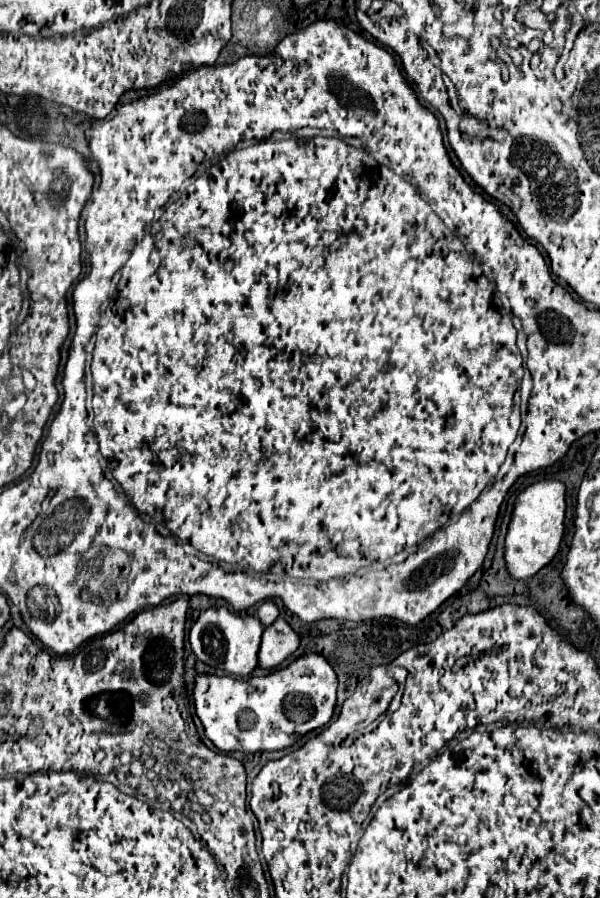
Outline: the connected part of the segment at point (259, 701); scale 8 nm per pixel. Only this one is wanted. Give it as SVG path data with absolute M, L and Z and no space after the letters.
M302 654L288 666L268 676L248 680L234 676L196 674L194 706L206 738L222 752L264 752L290 748L310 730L324 726L336 706L338 678L320 654Z

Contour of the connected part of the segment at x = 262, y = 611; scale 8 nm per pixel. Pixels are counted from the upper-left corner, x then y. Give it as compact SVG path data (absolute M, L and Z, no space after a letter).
M272 600L262 602L258 608L258 618L260 618L262 626L270 626L278 618L278 606Z

